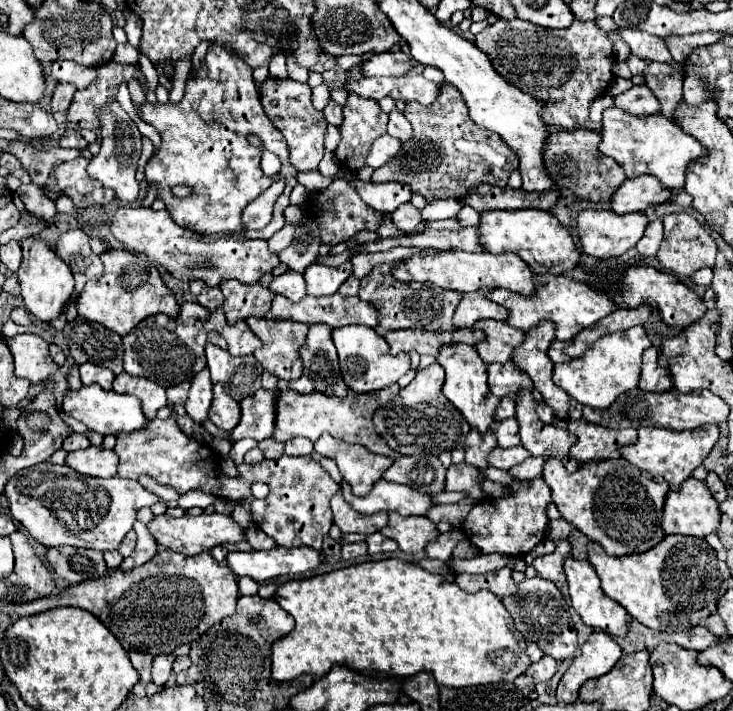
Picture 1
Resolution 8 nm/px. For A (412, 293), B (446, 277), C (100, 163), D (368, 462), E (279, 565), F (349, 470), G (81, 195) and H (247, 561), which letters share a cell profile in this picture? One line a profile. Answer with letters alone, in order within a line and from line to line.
A
B
C
D F
E H
G

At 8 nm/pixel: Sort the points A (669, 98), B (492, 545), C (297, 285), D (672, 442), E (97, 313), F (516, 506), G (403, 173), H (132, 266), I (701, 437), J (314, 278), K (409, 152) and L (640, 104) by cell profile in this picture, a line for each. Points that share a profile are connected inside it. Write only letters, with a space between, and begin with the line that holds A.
A
B F
C
D I
E H
G K
J
L

